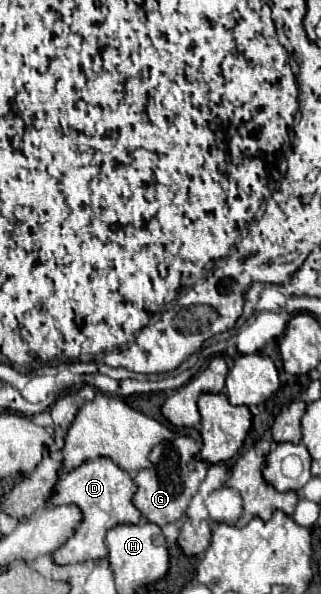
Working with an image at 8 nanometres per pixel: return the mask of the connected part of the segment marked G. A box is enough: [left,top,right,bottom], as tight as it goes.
[133,435,209,527]

